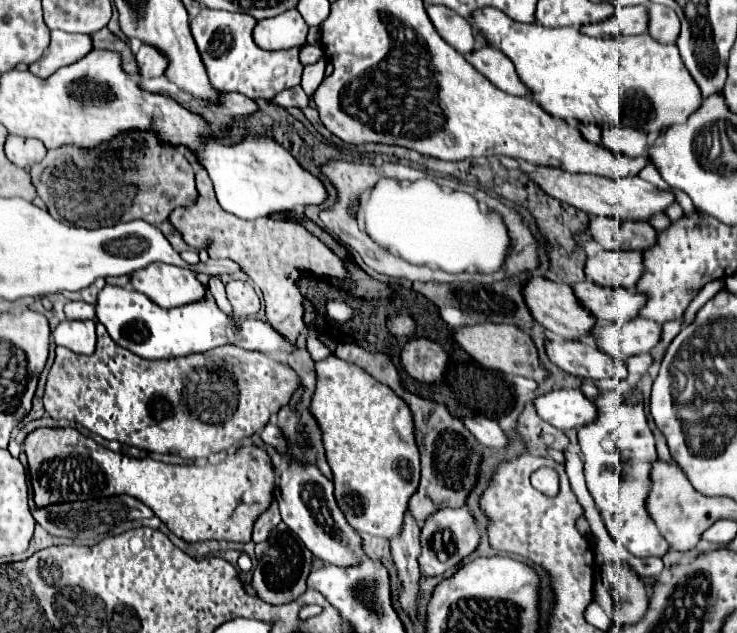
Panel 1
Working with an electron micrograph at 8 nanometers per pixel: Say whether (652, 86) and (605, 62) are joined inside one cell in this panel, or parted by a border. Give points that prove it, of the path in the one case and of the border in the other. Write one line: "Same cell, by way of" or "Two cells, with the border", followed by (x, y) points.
Same cell, by way of (622, 75)

